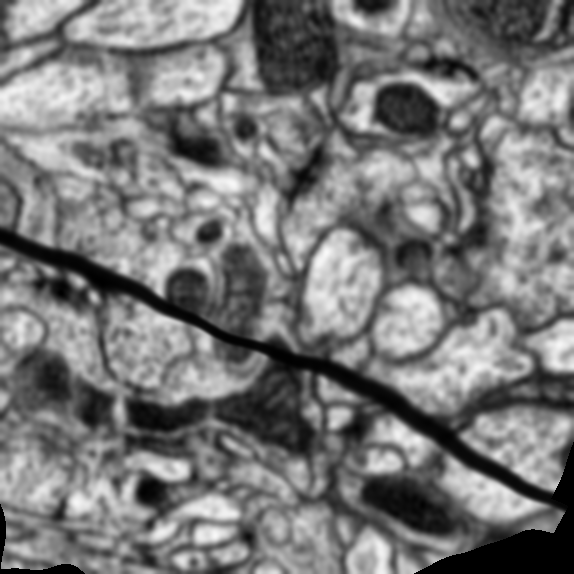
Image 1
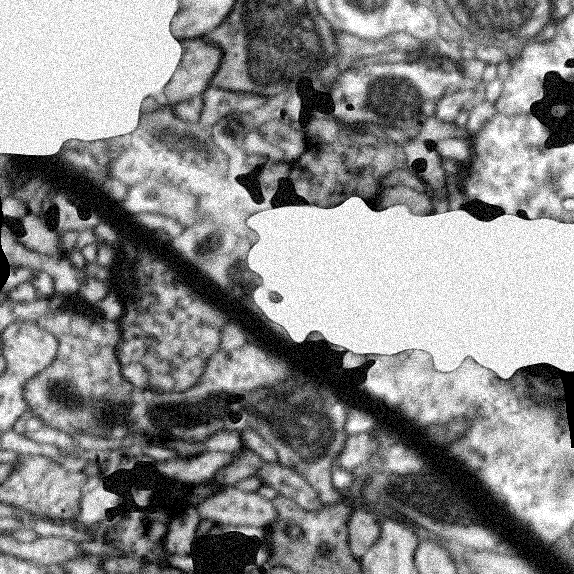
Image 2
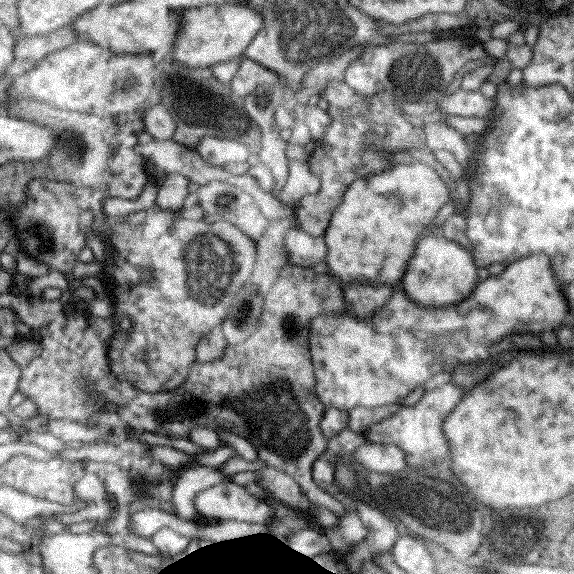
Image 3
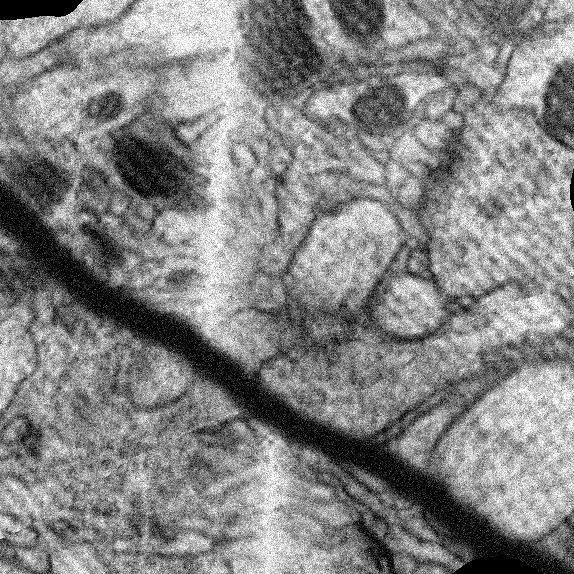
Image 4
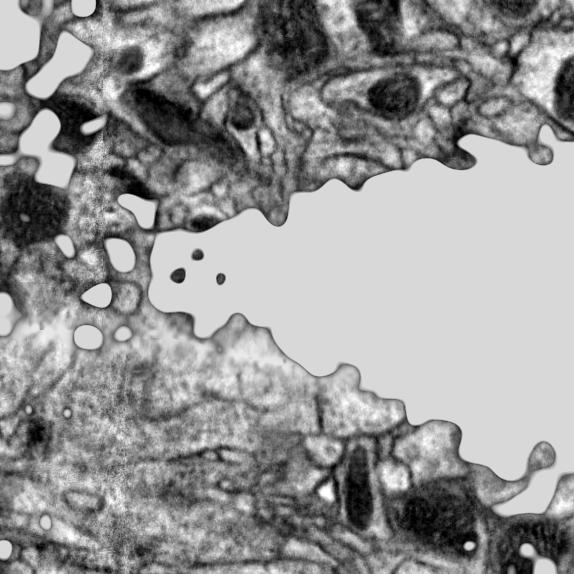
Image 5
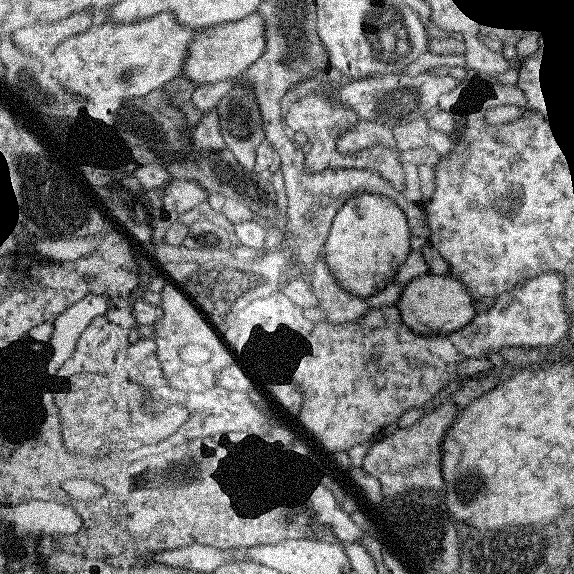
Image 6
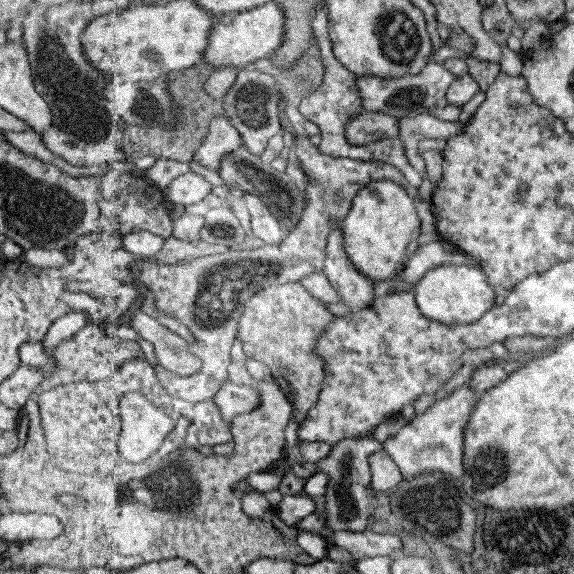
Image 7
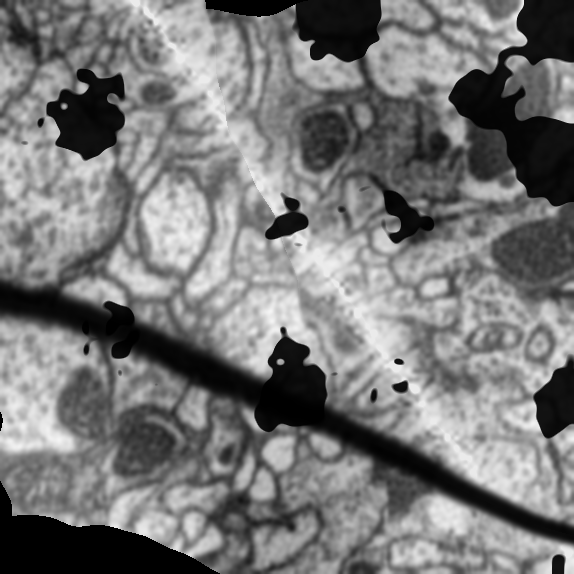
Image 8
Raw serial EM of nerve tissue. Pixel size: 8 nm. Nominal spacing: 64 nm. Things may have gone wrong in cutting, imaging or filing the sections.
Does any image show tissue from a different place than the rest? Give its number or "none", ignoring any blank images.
none

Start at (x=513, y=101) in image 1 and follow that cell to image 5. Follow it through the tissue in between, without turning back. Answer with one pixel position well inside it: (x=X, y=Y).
(x=482, y=60)

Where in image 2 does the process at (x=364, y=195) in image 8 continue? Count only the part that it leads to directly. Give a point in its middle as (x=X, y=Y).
(x=220, y=103)

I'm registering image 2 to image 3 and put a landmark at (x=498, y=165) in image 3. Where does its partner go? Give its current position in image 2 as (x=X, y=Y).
(x=471, y=192)

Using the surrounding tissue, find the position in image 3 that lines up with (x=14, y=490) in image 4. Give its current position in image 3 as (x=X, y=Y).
(x=25, y=466)

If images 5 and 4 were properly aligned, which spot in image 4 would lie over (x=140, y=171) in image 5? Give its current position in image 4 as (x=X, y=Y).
(x=113, y=227)

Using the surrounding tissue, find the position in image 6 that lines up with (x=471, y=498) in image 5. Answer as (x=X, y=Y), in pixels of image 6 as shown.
(x=443, y=511)

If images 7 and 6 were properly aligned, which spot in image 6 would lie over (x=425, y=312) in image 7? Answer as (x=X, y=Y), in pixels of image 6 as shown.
(x=412, y=323)

